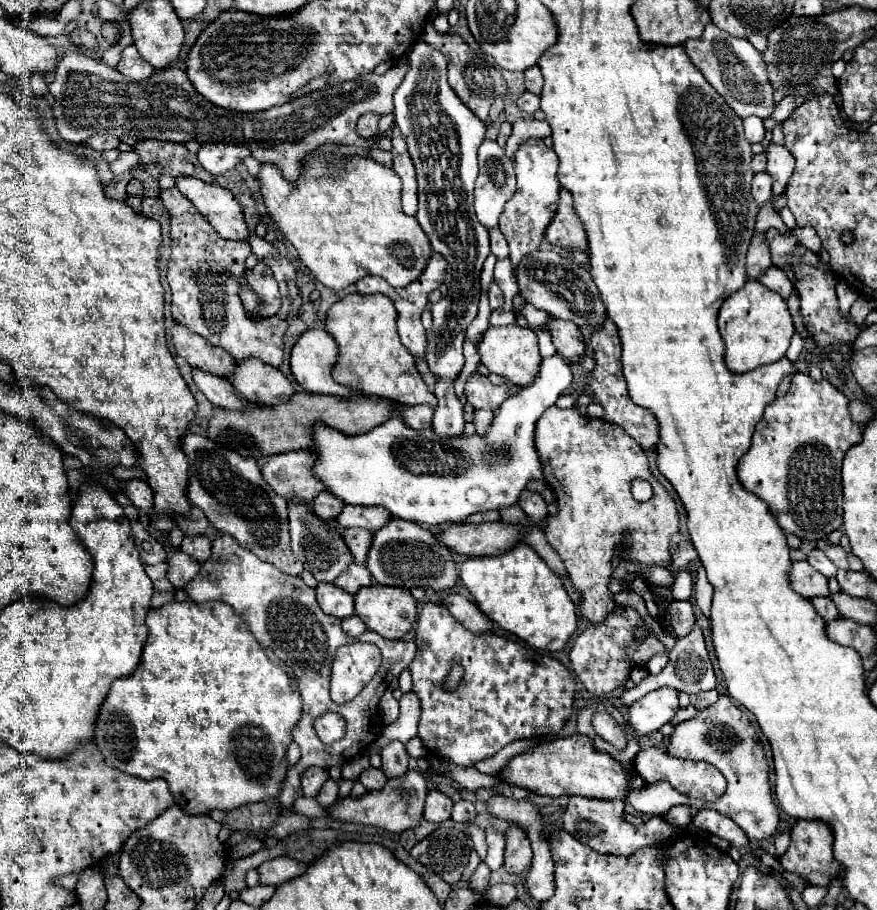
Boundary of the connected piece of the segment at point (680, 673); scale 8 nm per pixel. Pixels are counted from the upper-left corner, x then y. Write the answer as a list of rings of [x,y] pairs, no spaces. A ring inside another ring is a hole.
[[[696,624],[688,636],[684,638],[678,638],[676,640],[676,646],[672,648],[670,652],[670,660],[668,660],[668,666],[658,674],[658,676],[646,676],[640,684],[636,684],[634,688],[626,690],[620,700],[624,704],[634,704],[638,698],[646,696],[648,692],[660,688],[660,686],[672,686],[676,690],[682,690],[686,694],[696,694],[696,692],[702,692],[702,690],[714,690],[716,686],[716,676],[714,676],[714,668],[712,668],[712,662],[708,658],[708,650],[706,650],[706,644],[704,644],[704,636],[702,636],[702,628]]]

